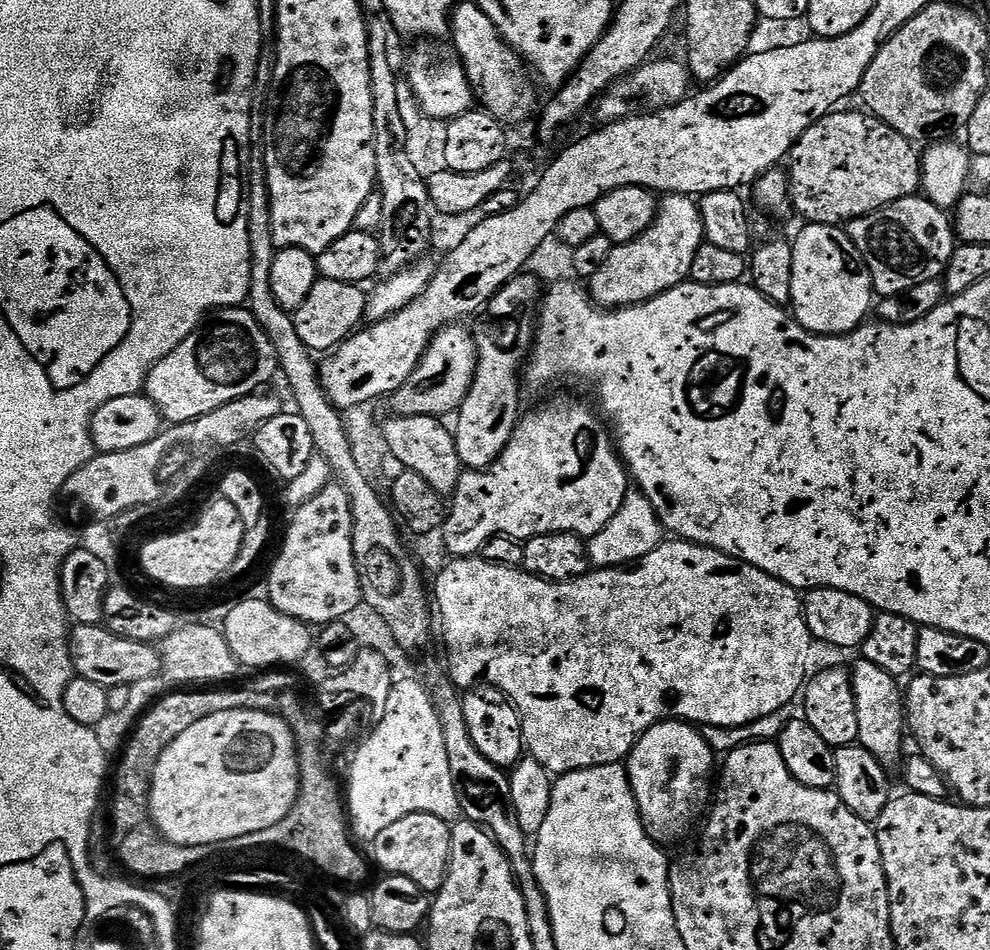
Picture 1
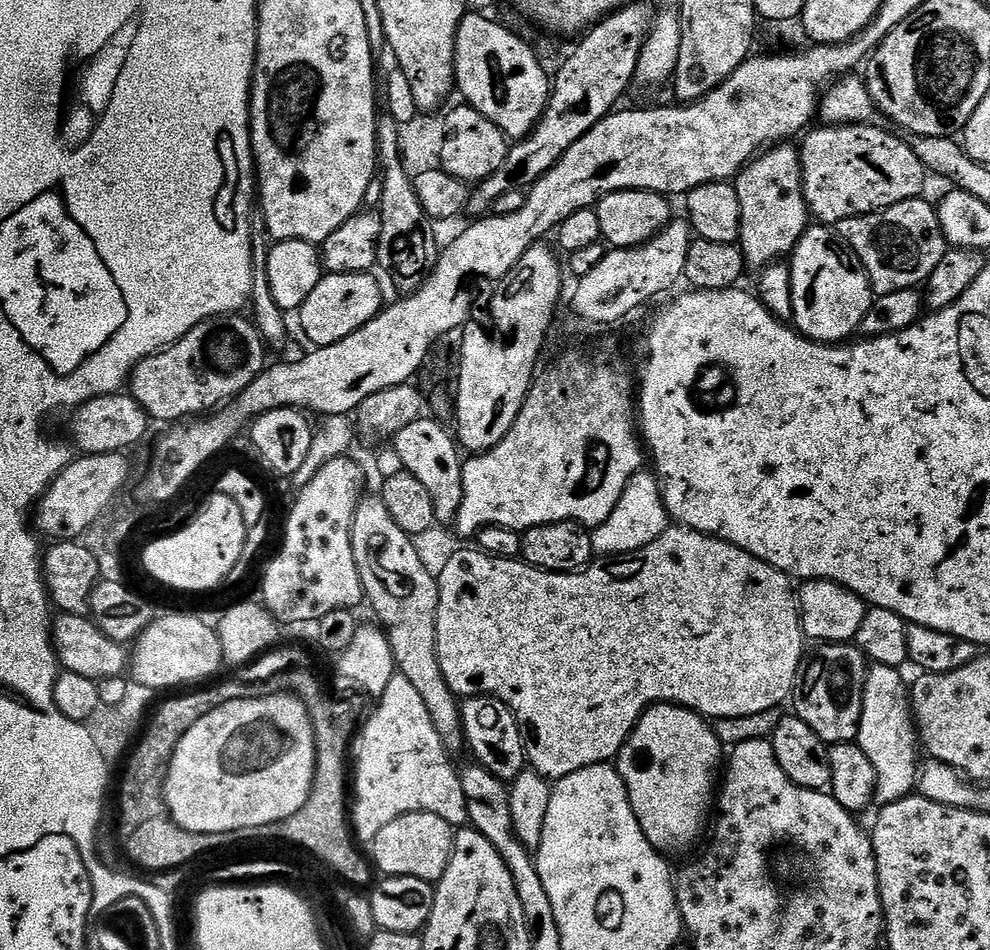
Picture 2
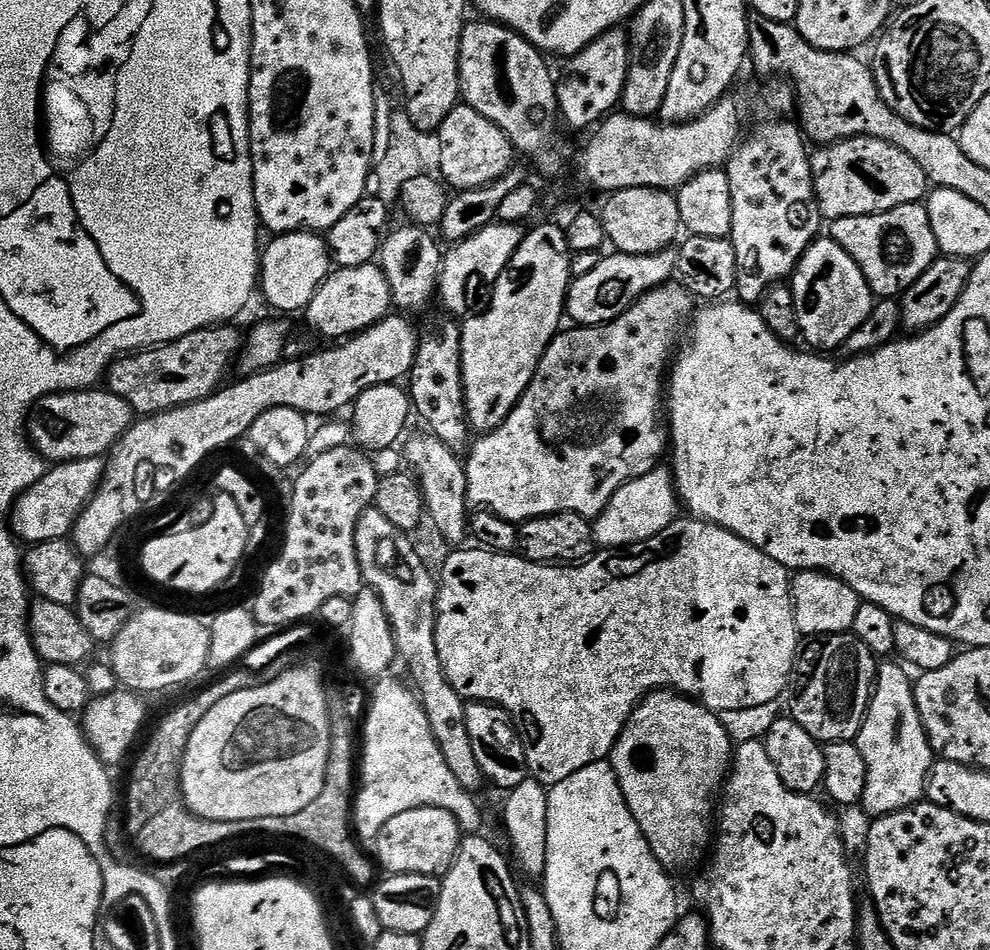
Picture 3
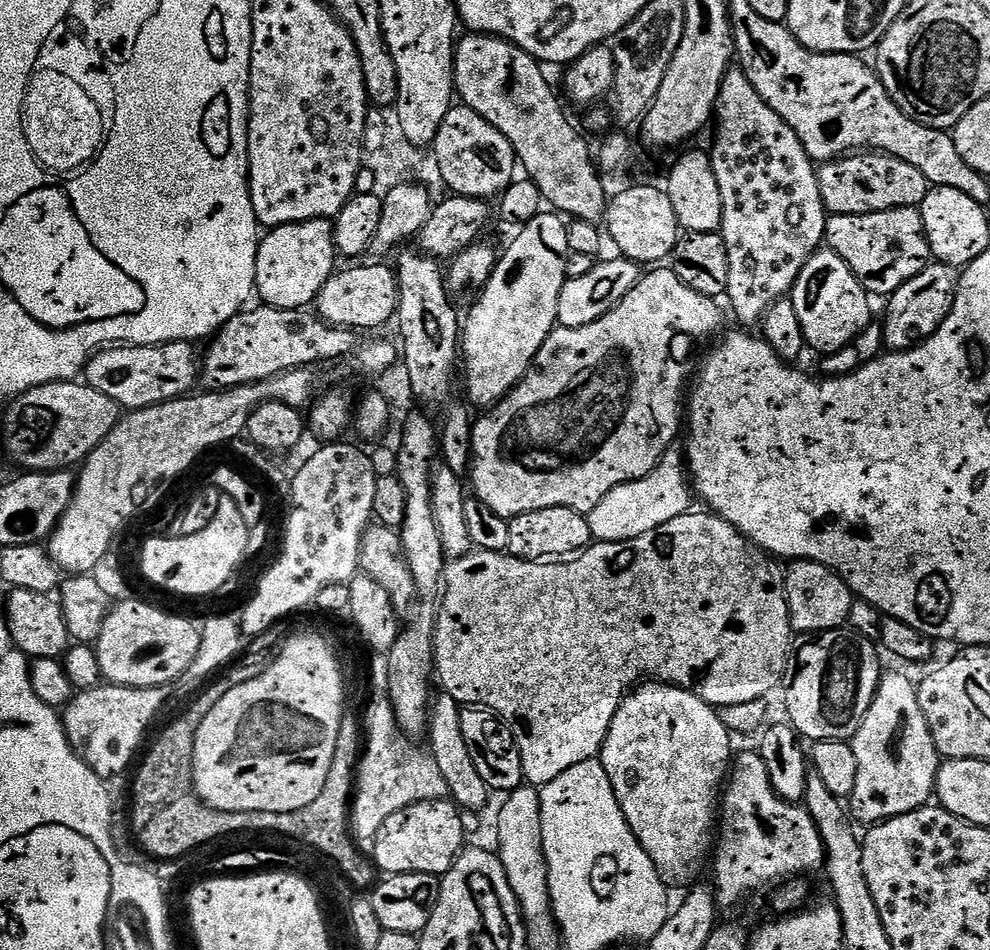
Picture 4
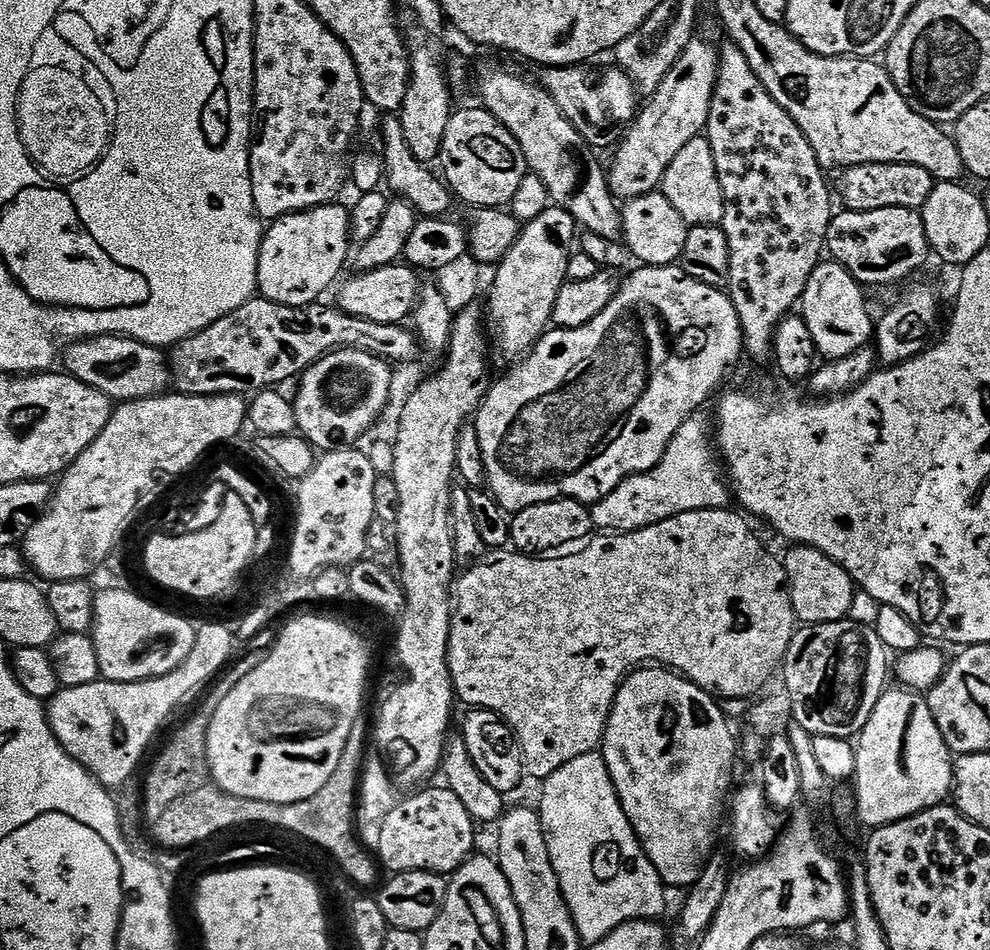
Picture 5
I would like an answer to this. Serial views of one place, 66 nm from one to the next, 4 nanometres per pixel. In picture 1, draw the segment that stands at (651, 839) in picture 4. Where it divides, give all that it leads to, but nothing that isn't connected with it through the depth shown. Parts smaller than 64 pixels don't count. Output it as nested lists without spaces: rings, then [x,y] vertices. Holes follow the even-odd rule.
[[[659,720],[647,728],[638,738],[634,750],[626,761],[628,777],[640,817],[644,819],[644,828],[648,836],[661,846],[669,846],[680,840],[692,828],[692,823],[709,807],[710,797],[714,792],[714,768],[712,772],[714,751],[707,744],[701,729],[686,720]]]

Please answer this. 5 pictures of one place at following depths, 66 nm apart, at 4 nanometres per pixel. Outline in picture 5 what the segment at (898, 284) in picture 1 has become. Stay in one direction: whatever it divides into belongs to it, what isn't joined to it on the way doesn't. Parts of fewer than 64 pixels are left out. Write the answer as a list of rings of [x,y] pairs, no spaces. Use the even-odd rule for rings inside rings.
[[[887,208],[835,213],[828,227],[826,248],[831,259],[841,264],[860,285],[896,284],[912,276],[930,260],[924,217],[914,208]]]

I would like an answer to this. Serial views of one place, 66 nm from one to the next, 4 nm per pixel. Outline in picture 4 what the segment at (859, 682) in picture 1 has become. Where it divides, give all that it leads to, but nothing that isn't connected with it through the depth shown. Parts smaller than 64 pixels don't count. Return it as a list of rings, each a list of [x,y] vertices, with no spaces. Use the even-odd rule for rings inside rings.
[[[885,671],[874,702],[870,702],[862,726],[850,741],[854,758],[858,758],[858,782],[854,782],[850,797],[850,812],[864,826],[913,812],[933,799],[942,757],[934,746],[916,690],[917,685],[906,673]]]

